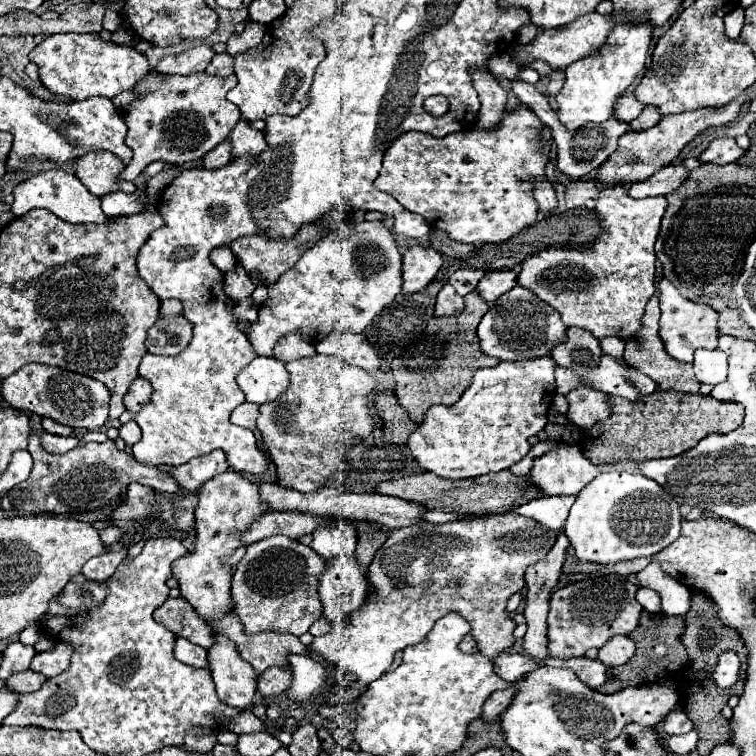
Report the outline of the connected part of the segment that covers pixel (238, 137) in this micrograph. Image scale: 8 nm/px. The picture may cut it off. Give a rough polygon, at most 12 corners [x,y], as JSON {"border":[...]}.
{"border":[[247,121],[231,131],[233,157],[267,149],[261,131]]}

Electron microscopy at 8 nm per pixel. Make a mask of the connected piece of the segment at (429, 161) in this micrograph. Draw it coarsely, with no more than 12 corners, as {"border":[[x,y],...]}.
{"border":[[543,123],[387,149],[375,187],[451,239],[503,243],[537,223]]}

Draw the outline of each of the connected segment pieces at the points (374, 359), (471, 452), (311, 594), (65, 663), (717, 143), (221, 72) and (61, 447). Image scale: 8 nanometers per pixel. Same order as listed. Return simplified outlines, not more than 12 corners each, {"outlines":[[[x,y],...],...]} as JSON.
{"outlines":[[[333,331],[317,341],[323,355],[337,355],[375,375],[377,351],[363,333]],[[551,357],[477,369],[407,445],[449,479],[509,469],[555,397]],[[285,535],[247,547],[231,583],[247,635],[303,635],[325,561]],[[57,641],[35,655],[31,669],[55,677],[69,667],[73,647]],[[721,137],[699,155],[703,163],[727,165],[743,155],[735,139]],[[229,53],[213,57],[207,75],[227,77],[233,73],[233,57]],[[43,435],[43,447],[49,453],[67,453],[79,445],[75,435]]]}

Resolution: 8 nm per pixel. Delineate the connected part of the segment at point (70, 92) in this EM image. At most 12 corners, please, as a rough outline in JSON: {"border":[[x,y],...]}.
{"border":[[49,35],[29,53],[51,93],[113,99],[151,71],[99,35]]}

